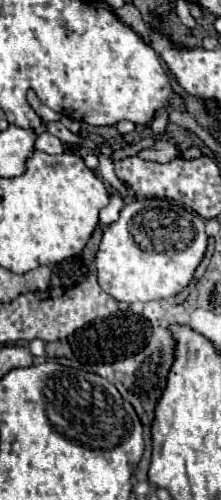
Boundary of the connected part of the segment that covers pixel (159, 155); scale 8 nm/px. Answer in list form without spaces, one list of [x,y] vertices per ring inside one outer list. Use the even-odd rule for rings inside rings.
[[[161,139],[161,141],[155,143],[155,147],[141,151],[139,157],[147,159],[147,161],[157,161],[157,163],[169,163],[169,161],[181,157],[181,151],[177,149],[177,145]]]

